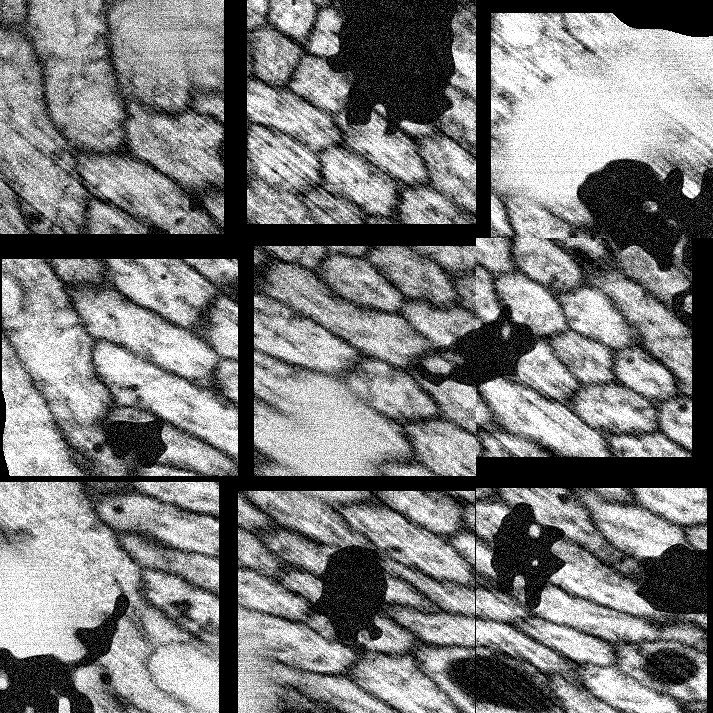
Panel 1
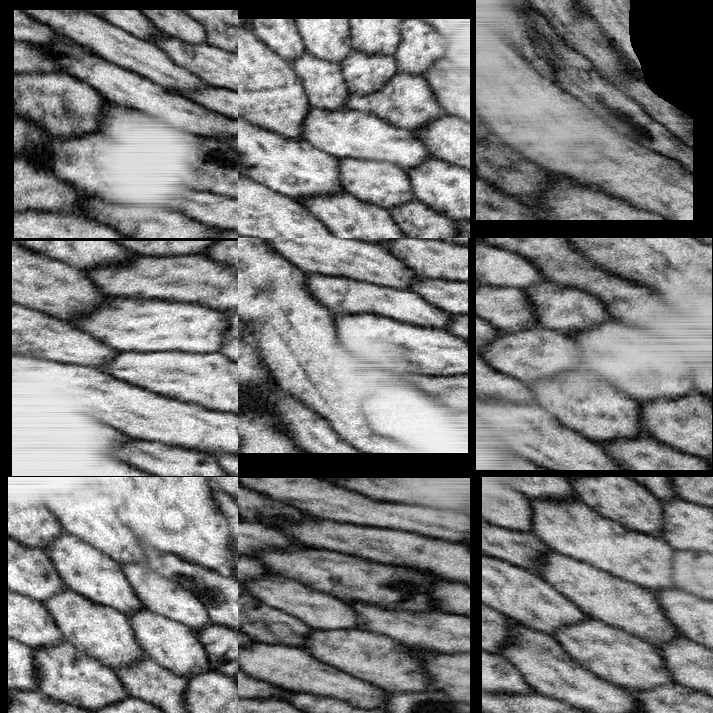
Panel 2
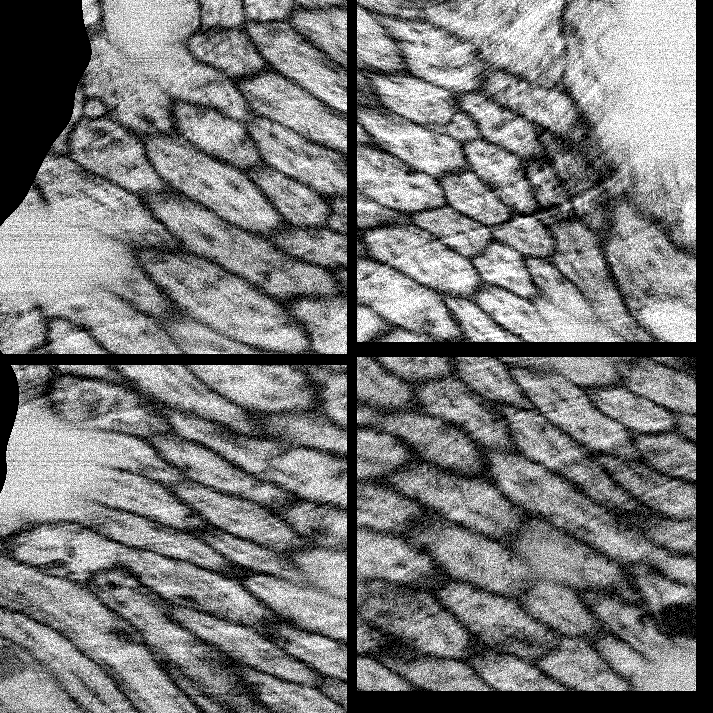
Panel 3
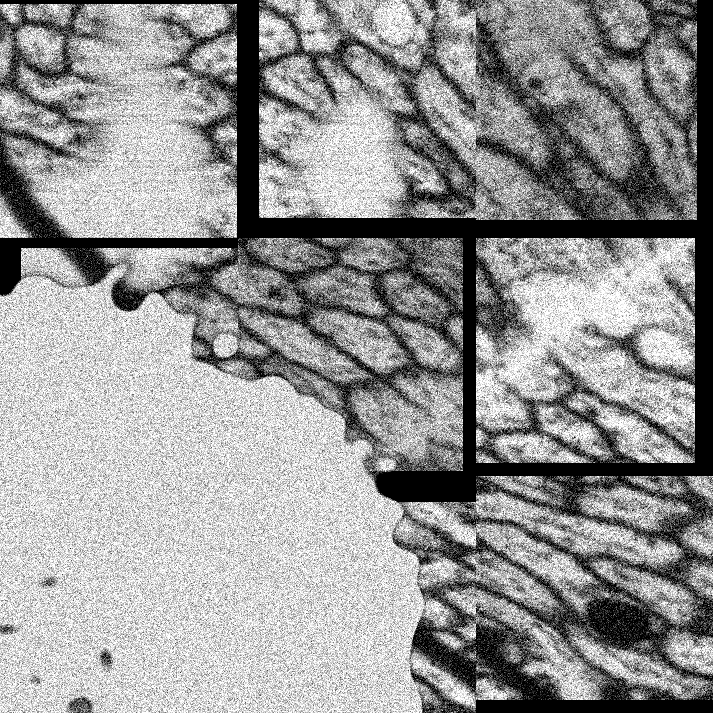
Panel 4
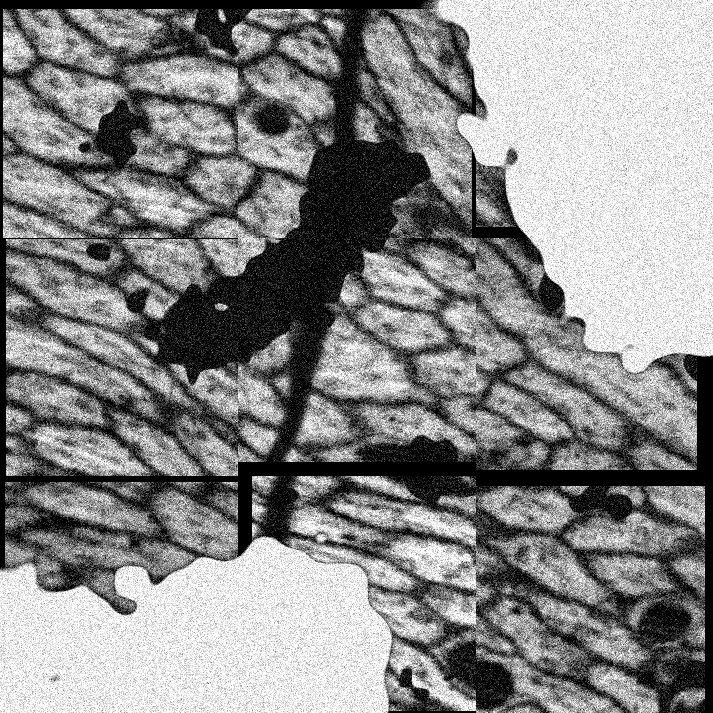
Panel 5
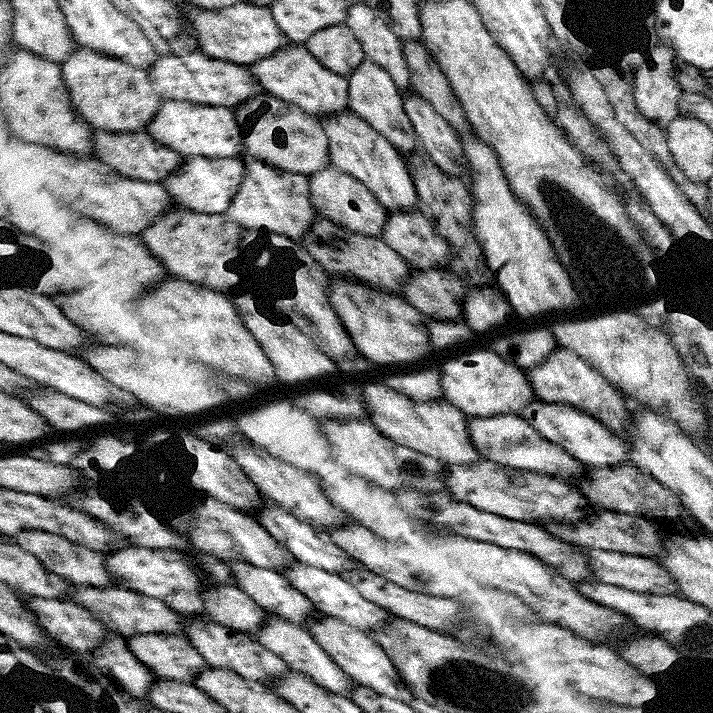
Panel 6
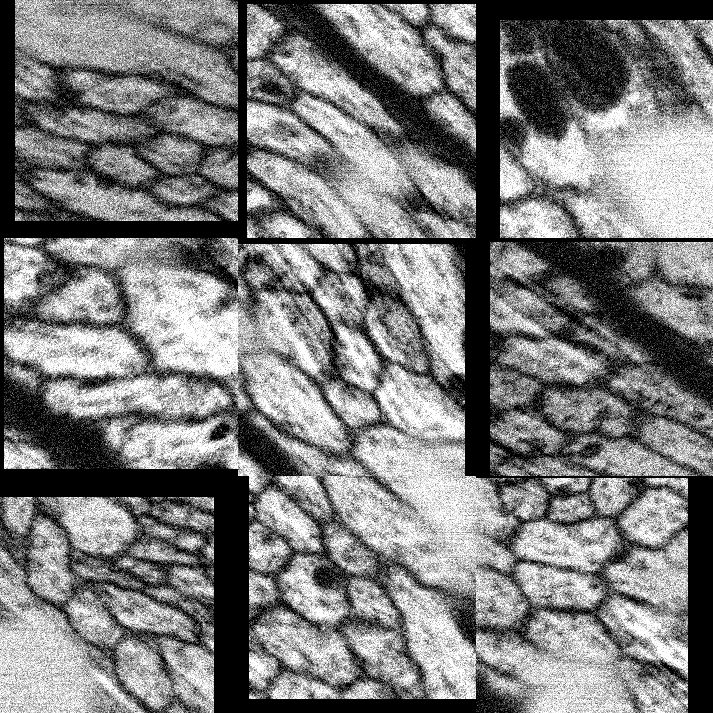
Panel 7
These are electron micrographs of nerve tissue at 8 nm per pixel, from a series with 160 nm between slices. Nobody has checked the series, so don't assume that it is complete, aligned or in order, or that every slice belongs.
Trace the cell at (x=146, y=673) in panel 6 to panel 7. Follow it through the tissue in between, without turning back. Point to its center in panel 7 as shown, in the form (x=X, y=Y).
(x=121, y=164)

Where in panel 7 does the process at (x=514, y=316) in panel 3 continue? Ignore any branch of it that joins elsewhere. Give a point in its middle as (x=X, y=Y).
(x=300, y=328)

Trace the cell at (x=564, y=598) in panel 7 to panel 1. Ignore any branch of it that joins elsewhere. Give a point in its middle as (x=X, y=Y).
(x=378, y=141)

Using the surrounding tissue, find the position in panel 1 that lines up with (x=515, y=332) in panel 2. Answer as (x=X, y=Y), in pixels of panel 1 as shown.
(x=566, y=366)

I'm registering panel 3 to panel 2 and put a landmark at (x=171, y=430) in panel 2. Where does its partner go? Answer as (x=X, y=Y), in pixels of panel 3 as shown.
(x=261, y=451)

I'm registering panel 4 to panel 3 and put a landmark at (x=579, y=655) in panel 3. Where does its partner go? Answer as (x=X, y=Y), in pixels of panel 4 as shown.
(x=490, y=631)

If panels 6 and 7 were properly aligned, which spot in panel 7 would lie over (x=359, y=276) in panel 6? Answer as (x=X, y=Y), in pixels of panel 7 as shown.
(x=300, y=303)

